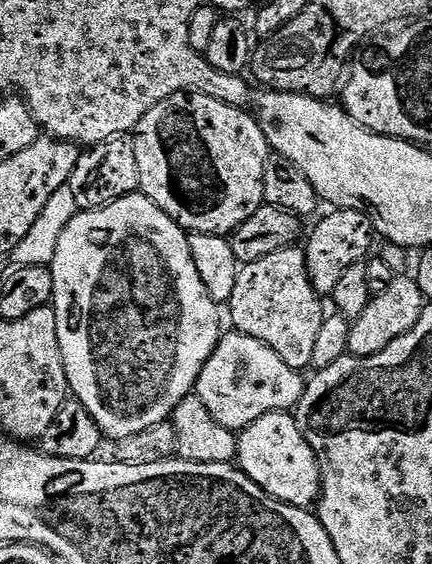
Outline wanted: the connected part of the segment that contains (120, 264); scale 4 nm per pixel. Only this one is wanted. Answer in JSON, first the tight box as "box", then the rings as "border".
{"box":[50,192,222,440],"border":[[[139,192],[127,194],[97,210],[82,210],[66,224],[66,232],[58,240],[58,248],[54,252],[54,260],[50,267],[54,276],[54,292],[50,303],[58,320],[58,348],[62,352],[62,360],[66,368],[66,380],[71,397],[80,402],[90,416],[98,424],[101,435],[115,440],[132,436],[134,432],[145,431],[146,428],[154,428],[154,424],[162,424],[171,419],[176,411],[176,405],[193,393],[196,389],[196,381],[210,356],[216,351],[216,346],[222,337],[220,330],[221,307],[206,292],[206,284],[202,284],[202,276],[198,276],[198,268],[194,268],[194,260],[190,256],[190,244],[188,234],[178,223],[162,208],[158,208],[145,194]]]}

